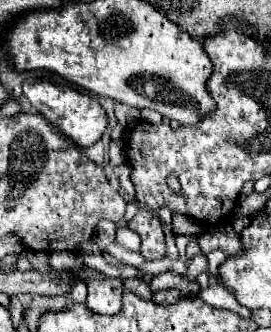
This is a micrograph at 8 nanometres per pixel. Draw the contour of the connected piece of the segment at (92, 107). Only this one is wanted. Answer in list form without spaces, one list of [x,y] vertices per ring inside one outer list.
[[[25,81],[23,83],[23,95],[37,109],[37,113],[41,113],[51,123],[55,123],[81,149],[91,147],[97,139],[101,139],[101,135],[107,129],[109,119],[107,119],[105,109],[99,105],[97,97],[81,93],[81,91],[73,89],[71,85],[51,83],[51,81]]]

